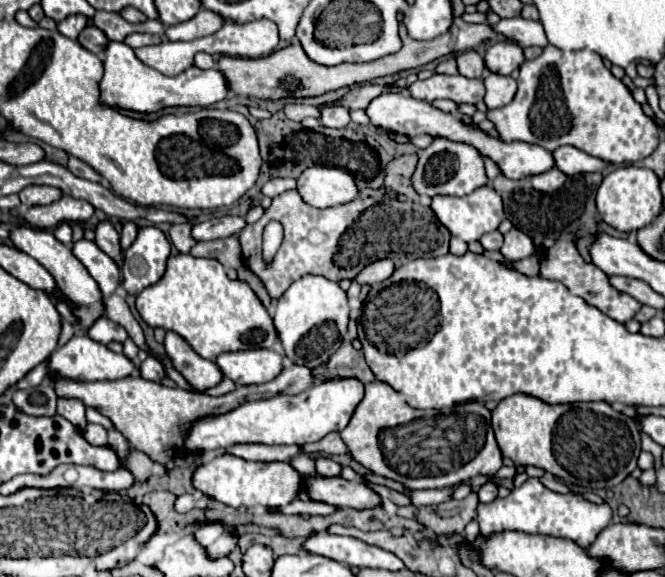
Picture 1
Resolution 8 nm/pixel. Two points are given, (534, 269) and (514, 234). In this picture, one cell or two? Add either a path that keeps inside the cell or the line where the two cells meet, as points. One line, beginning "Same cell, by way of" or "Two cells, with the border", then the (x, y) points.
Two cells, with the border (508, 261), (520, 261), (525, 258), (528, 258), (534, 253)

